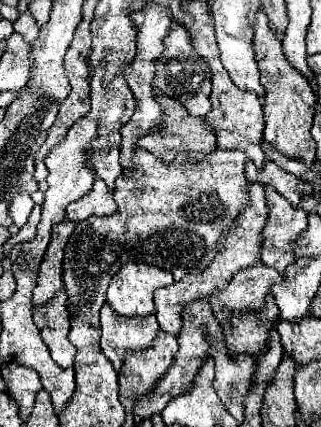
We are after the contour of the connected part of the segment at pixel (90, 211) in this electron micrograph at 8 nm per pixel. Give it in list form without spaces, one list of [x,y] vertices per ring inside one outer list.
[[[96,178],[90,192],[86,192],[82,200],[76,200],[74,204],[70,204],[70,208],[66,208],[66,218],[74,222],[82,222],[94,214],[108,216],[114,212],[116,212],[116,202],[112,200],[112,192],[106,188],[106,184],[100,178]]]

